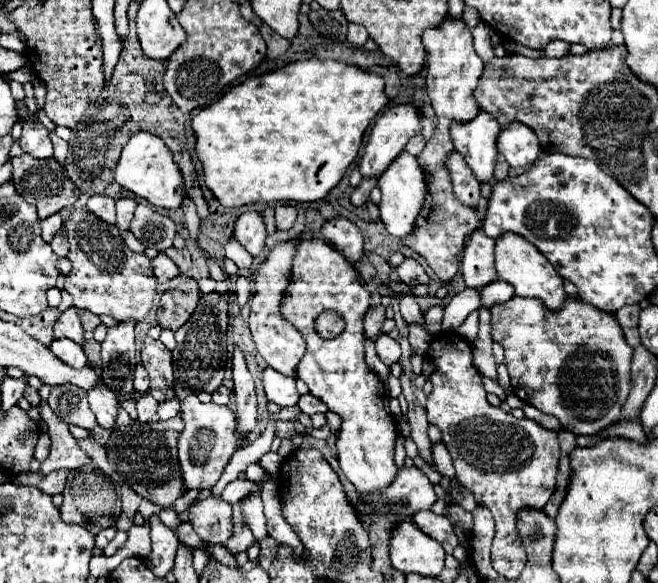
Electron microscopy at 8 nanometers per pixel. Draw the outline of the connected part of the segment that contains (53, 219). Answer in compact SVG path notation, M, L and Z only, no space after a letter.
M54 213L54 215L46 217L46 219L42 221L42 239L46 239L46 241L50 243L50 239L52 239L54 233L62 227L62 223L64 223L64 219L62 219L60 213Z

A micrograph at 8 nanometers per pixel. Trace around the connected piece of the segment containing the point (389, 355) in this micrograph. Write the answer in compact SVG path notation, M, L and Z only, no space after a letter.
M382 333L376 341L376 351L378 351L378 357L386 363L386 365L392 365L400 359L400 345L396 339L392 339L390 335Z

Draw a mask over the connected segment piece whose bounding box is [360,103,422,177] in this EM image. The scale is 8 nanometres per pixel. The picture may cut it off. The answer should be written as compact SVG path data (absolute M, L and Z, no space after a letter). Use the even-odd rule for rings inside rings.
M398 103L398 105L388 107L376 119L376 123L372 127L368 145L366 145L364 155L360 159L360 173L364 177L378 177L384 171L384 167L388 167L388 163L392 163L394 157L404 151L404 145L408 143L408 139L412 135L420 135L420 133L422 133L422 115L412 103Z

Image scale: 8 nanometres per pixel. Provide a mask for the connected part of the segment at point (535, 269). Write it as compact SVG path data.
M504 233L496 239L496 271L498 271L498 279L508 281L516 289L516 295L538 297L544 301L548 309L554 309L554 311L562 307L562 301L566 297L566 291L562 287L562 277L554 267L550 267L548 259L522 235Z

